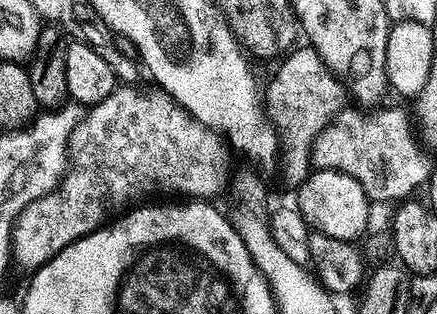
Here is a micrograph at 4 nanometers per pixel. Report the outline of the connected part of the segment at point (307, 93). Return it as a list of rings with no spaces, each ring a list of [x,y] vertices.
[[[312,46],[301,47],[294,47],[276,65],[277,73],[269,88],[267,84],[263,92],[269,119],[273,121],[283,145],[283,156],[285,152],[285,180],[292,186],[300,186],[309,177],[313,163],[313,143],[321,131],[337,119],[347,104],[347,88],[340,75],[325,65]]]

